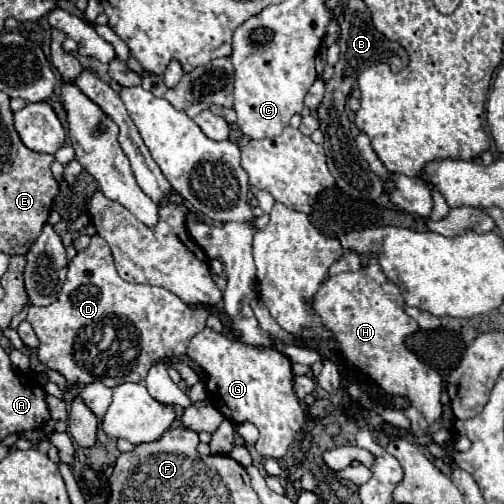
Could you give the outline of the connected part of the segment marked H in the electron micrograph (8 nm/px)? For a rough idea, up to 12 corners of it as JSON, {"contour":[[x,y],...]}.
{"contour":[[375,256],[313,302],[345,360],[433,424],[443,378]]}

